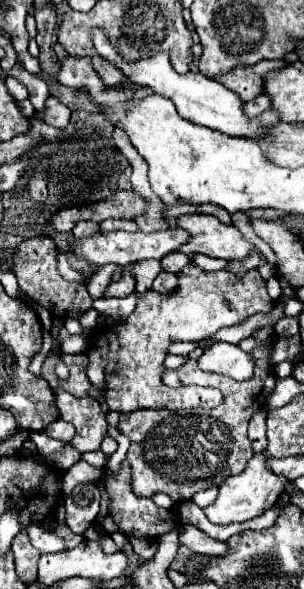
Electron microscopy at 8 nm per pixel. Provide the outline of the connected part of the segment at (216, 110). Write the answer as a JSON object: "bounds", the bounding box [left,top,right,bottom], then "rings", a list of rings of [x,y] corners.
{"bounds":[90,28,280,140],"rings":[[[92,28],[90,34],[92,34],[94,50],[104,60],[108,60],[110,64],[114,64],[134,86],[146,86],[146,88],[152,88],[156,94],[168,96],[176,104],[176,110],[178,110],[178,114],[184,120],[194,122],[198,126],[206,126],[206,128],[218,130],[218,132],[228,134],[228,136],[242,136],[244,134],[244,136],[250,136],[250,138],[256,138],[256,140],[272,140],[270,130],[272,130],[272,126],[278,126],[280,124],[280,116],[278,116],[276,110],[268,108],[260,116],[250,118],[244,112],[244,100],[236,92],[228,90],[224,84],[220,84],[216,80],[208,80],[200,72],[186,72],[186,74],[174,72],[174,66],[170,64],[170,56],[166,52],[158,52],[154,56],[140,58],[140,60],[126,60],[110,44],[108,34],[106,34],[104,28]]]}

